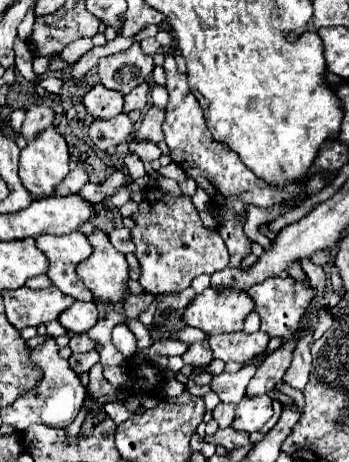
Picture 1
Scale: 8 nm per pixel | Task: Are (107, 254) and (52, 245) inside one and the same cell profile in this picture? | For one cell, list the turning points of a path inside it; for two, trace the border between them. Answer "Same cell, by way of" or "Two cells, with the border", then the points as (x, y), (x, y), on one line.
Two cells, with the border (87, 235), (88, 242), (92, 245), (92, 254), (76, 266), (76, 274), (88, 287), (88, 290), (92, 292), (95, 299)

